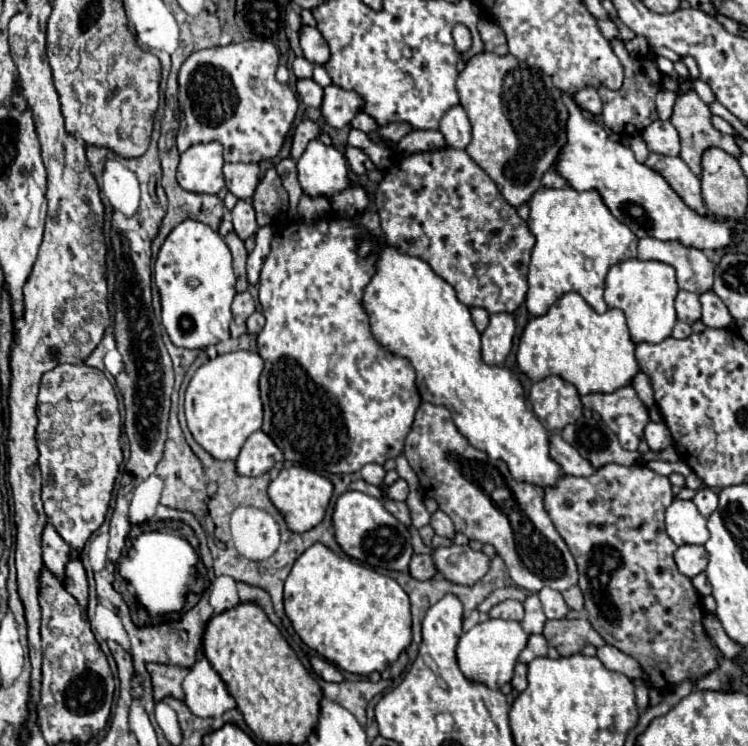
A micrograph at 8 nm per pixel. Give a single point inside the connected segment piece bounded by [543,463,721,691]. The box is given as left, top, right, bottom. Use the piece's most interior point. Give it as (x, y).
(612, 521)

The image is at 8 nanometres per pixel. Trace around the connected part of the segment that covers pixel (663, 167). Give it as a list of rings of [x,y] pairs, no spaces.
[[[651,153],[645,165],[655,169],[673,187],[673,191],[685,201],[687,207],[691,207],[699,215],[707,215],[705,203],[701,199],[701,183],[681,157],[665,157],[665,155]]]

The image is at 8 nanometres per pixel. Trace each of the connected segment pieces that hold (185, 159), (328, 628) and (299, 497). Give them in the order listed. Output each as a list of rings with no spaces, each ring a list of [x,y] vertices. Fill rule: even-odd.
[[[197,143],[191,145],[185,153],[181,153],[179,167],[177,167],[177,183],[191,193],[209,193],[217,195],[225,187],[223,179],[223,147],[219,143]]]
[[[323,543],[311,545],[295,561],[285,581],[285,615],[301,641],[341,671],[369,675],[389,669],[411,643],[409,597],[387,575],[333,553]]]
[[[287,467],[287,469],[281,469],[277,479],[271,481],[267,493],[269,493],[271,503],[283,515],[287,527],[291,531],[301,533],[301,531],[309,531],[309,527],[315,527],[323,521],[331,493],[333,493],[333,485],[329,479],[321,477],[319,473],[307,471],[303,467]]]

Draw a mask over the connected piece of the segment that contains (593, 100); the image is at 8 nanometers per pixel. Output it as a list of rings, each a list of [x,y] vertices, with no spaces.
[[[585,87],[583,91],[579,91],[577,95],[575,95],[575,101],[585,109],[585,111],[589,111],[589,113],[593,113],[595,117],[599,117],[601,115],[601,99],[599,99],[599,95],[597,95],[597,91],[593,89],[593,87]]]

